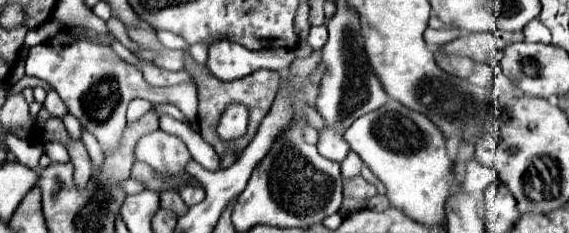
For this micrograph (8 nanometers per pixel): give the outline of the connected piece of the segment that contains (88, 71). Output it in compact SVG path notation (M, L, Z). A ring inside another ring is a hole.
M61 31L47 43L31 47L25 59L25 75L47 81L65 101L69 113L77 117L81 125L99 141L105 155L117 149L127 125L125 109L135 97L149 99L153 105L171 103L179 107L189 121L197 119L198 95L194 81L169 87L149 87L141 75L141 69L125 63L111 47L79 39L69 31Z

